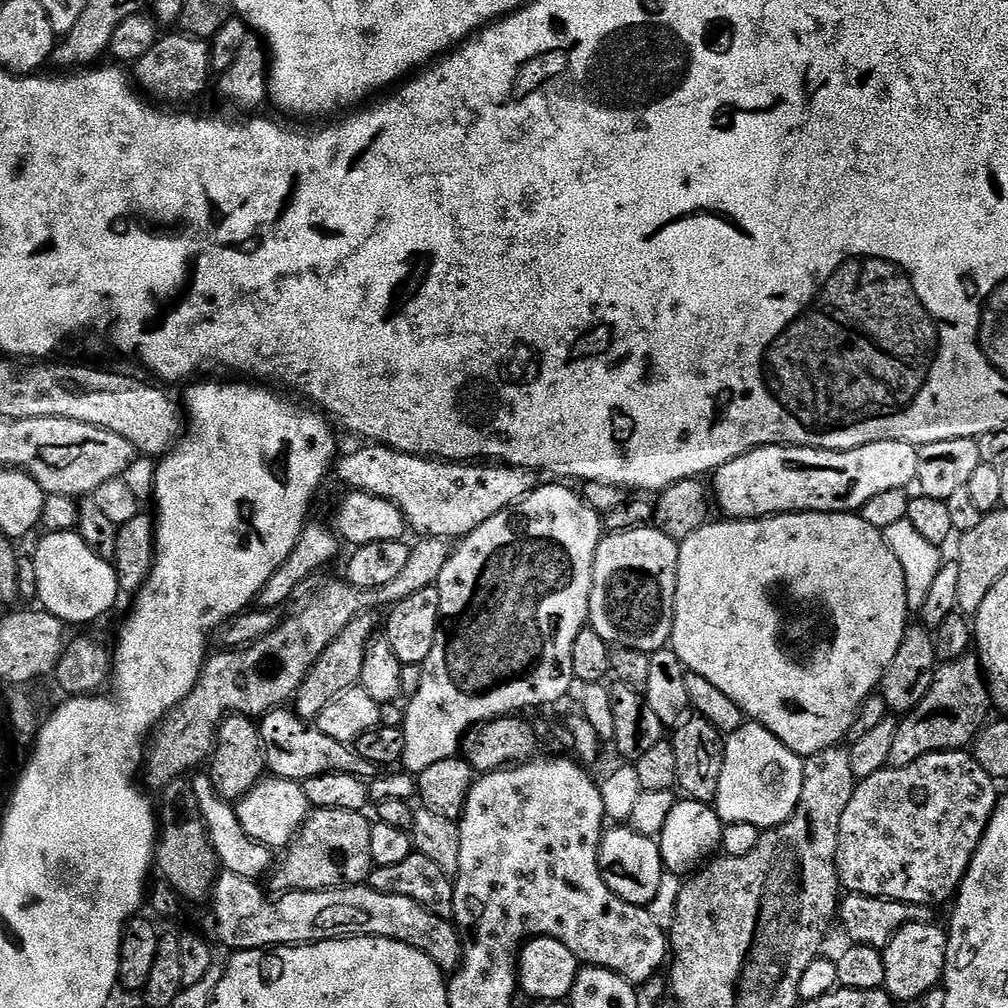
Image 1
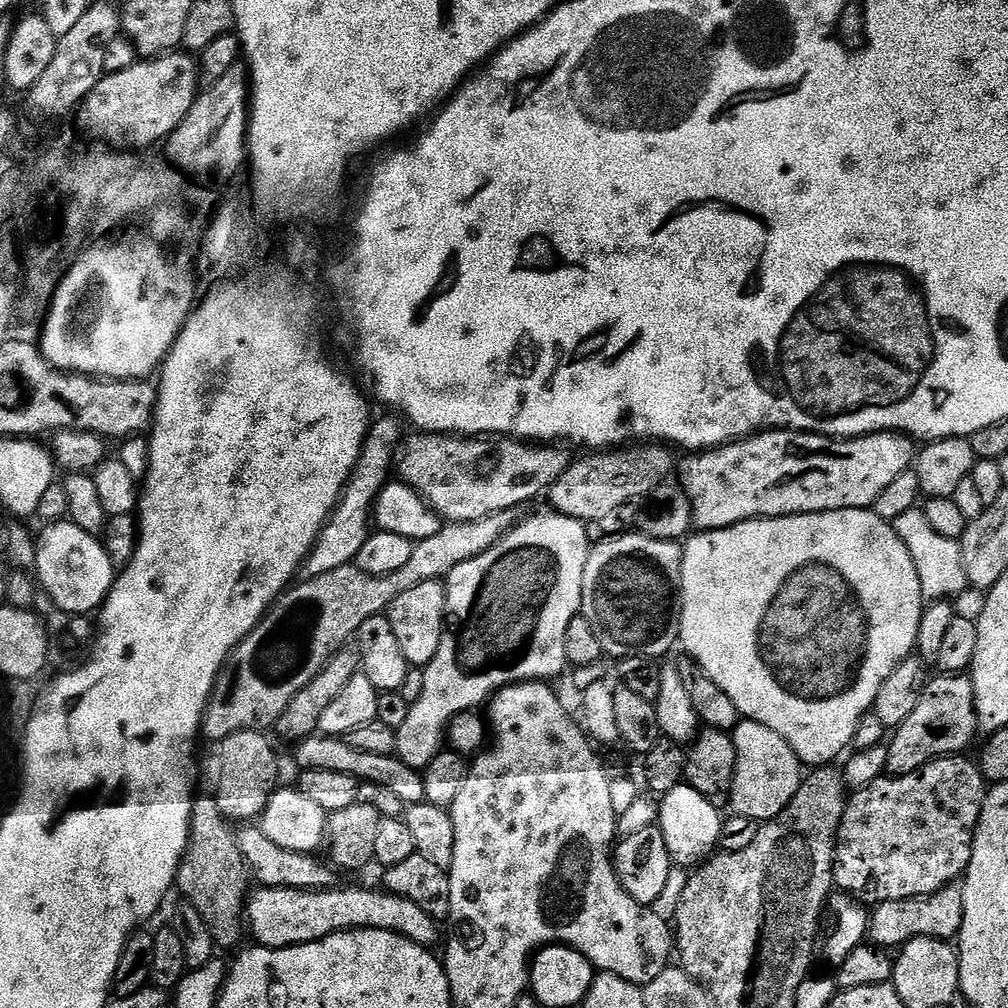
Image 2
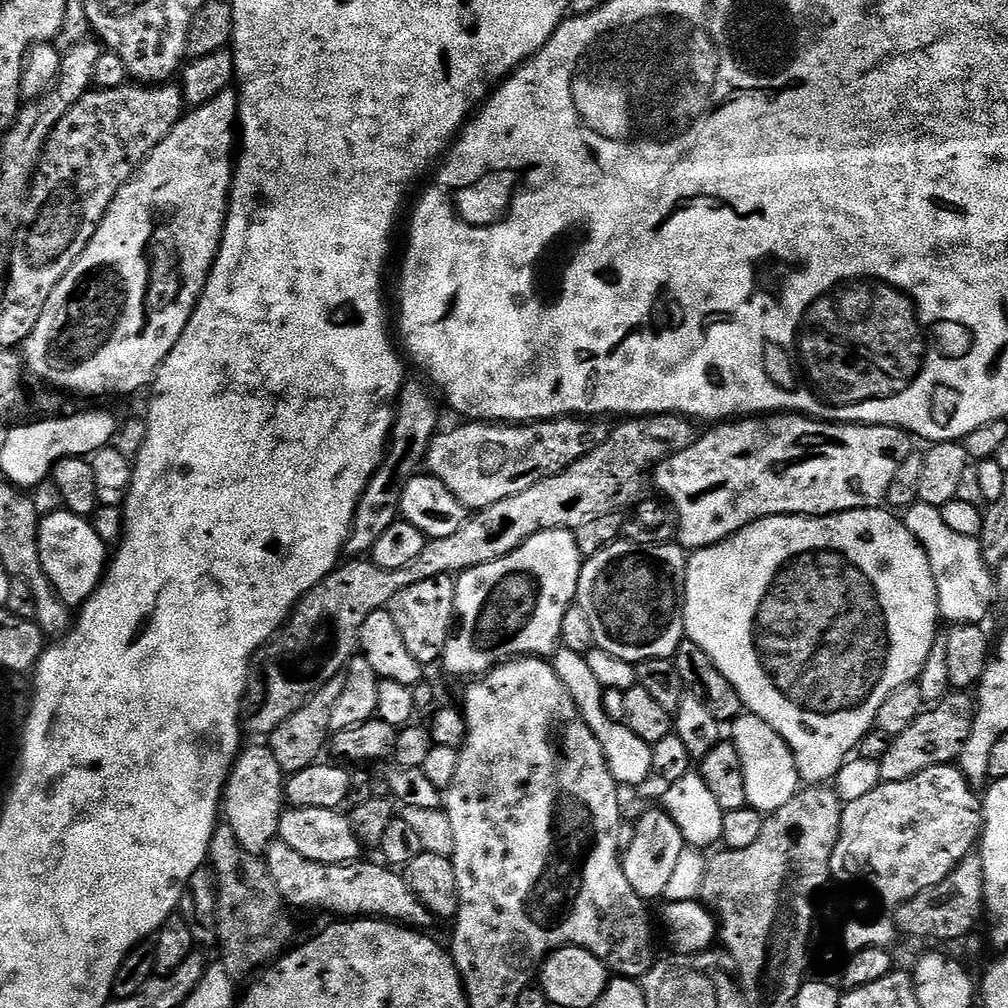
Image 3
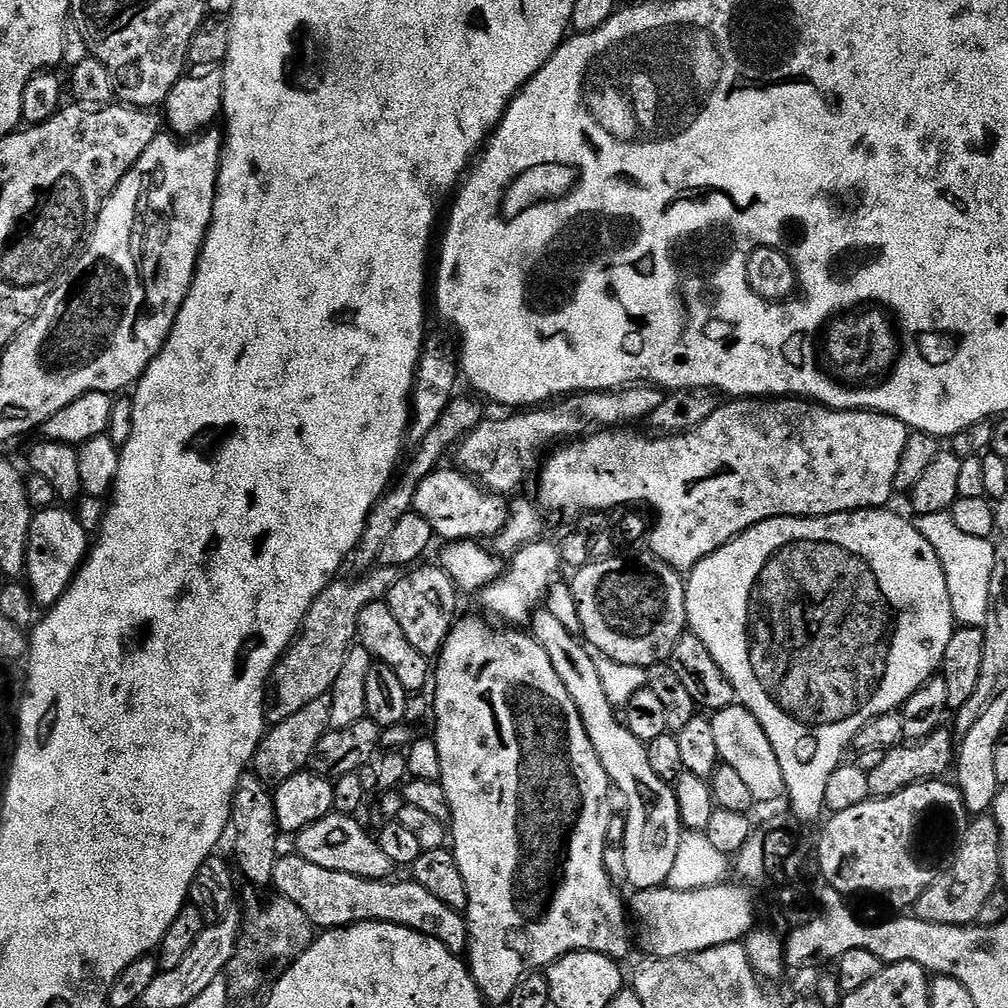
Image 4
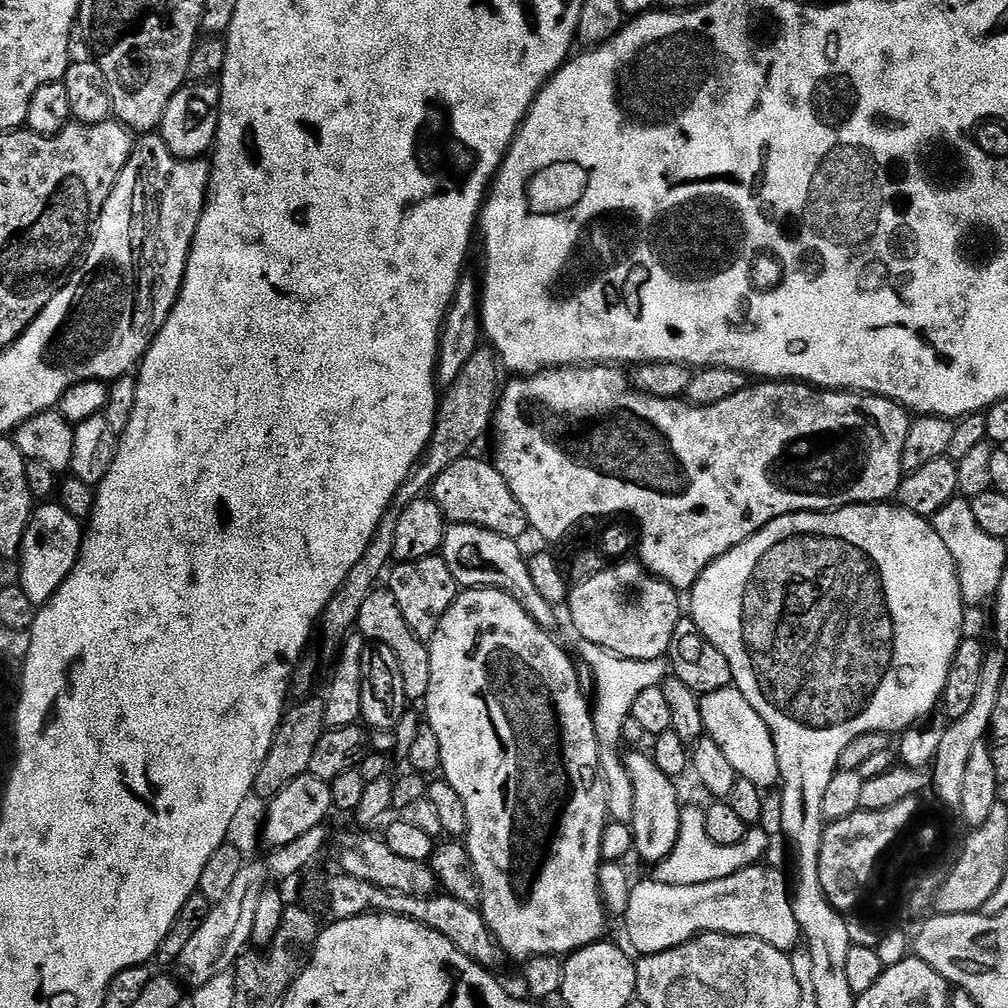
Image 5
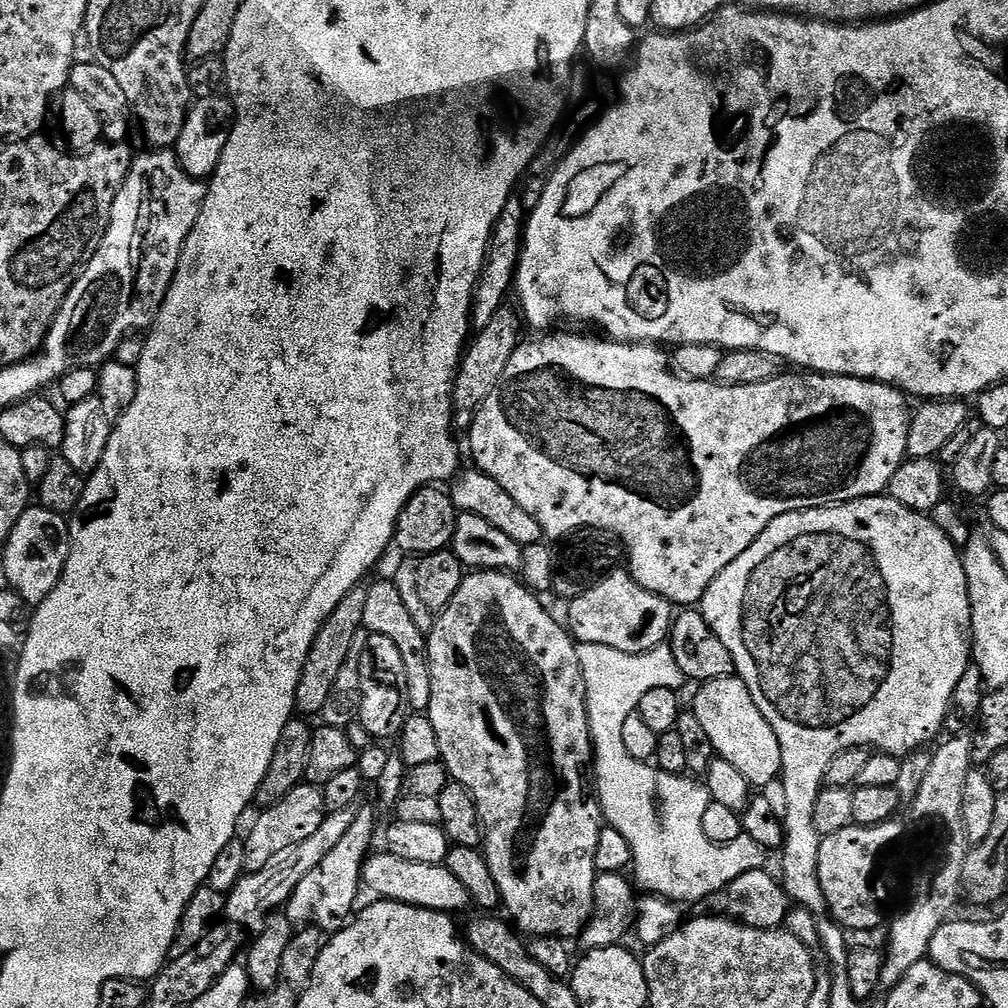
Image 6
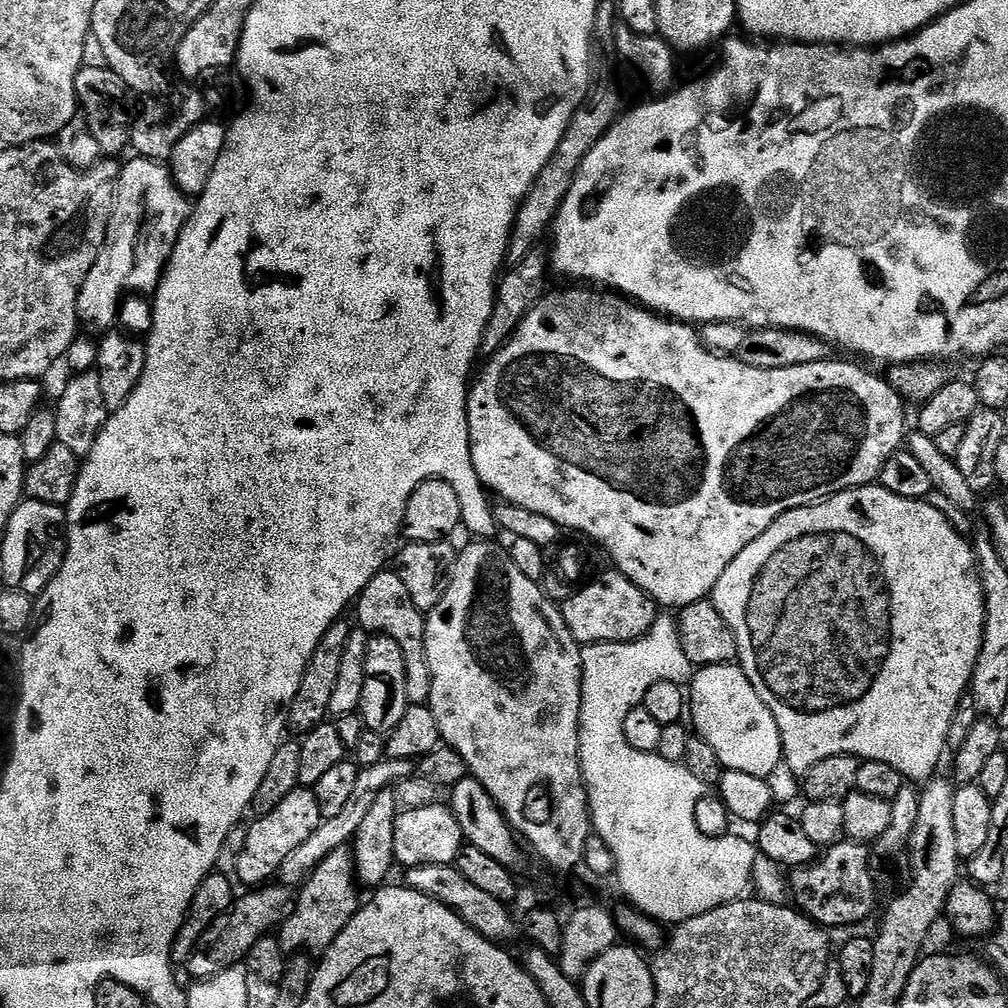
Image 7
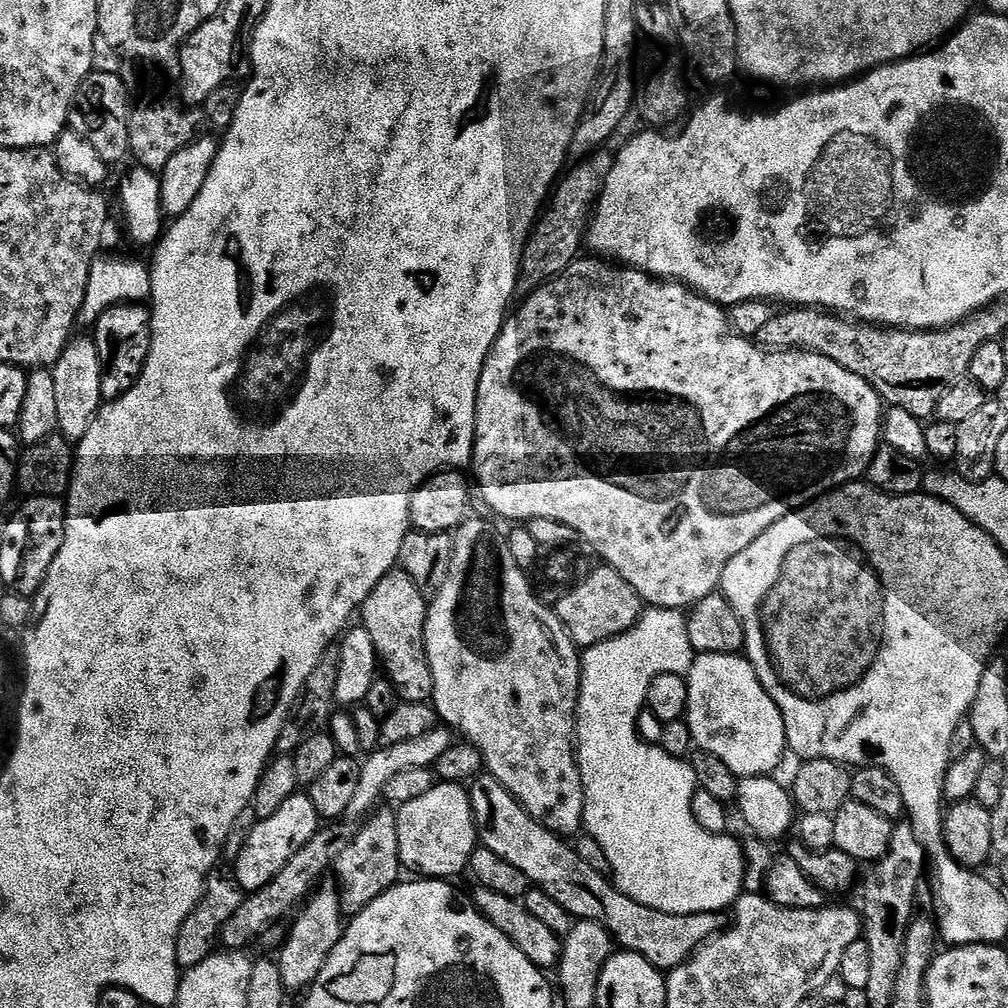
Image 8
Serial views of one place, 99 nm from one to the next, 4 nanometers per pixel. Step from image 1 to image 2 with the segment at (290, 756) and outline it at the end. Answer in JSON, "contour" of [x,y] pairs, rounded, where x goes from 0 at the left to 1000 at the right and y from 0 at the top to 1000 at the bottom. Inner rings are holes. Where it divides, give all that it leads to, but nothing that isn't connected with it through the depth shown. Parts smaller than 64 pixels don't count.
{"contour":[[[320,728],[306,730],[297,735],[294,746],[295,763],[305,764],[331,764],[331,768],[347,768],[353,774],[372,778],[374,783],[386,786],[393,794],[398,794],[398,799],[420,798],[421,772],[414,763],[403,760],[393,753],[392,749],[380,750],[379,748],[363,748],[359,744],[351,744],[344,733],[330,732]]]}

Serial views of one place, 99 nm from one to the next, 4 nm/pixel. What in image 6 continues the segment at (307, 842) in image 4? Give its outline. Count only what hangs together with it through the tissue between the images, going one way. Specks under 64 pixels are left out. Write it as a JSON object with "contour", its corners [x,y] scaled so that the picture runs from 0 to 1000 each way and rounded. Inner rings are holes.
{"contour":[[[384,843],[370,844],[361,854],[359,877],[364,884],[366,881],[370,885],[370,890],[391,893],[432,905],[453,907],[452,905],[458,904],[466,897],[462,879],[458,879],[458,871],[454,871],[454,867],[445,863],[443,856],[407,855],[407,851],[395,851]]]}

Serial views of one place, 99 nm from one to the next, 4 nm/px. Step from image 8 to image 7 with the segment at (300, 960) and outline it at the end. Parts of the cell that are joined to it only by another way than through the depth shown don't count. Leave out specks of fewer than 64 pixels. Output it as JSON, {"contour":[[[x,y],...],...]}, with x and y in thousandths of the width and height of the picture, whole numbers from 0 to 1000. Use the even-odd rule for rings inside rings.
{"contour":[[[348,840],[335,841],[323,848],[301,876],[288,906],[276,922],[276,932],[283,946],[320,946],[343,923],[355,900],[353,894],[353,850]]]}

